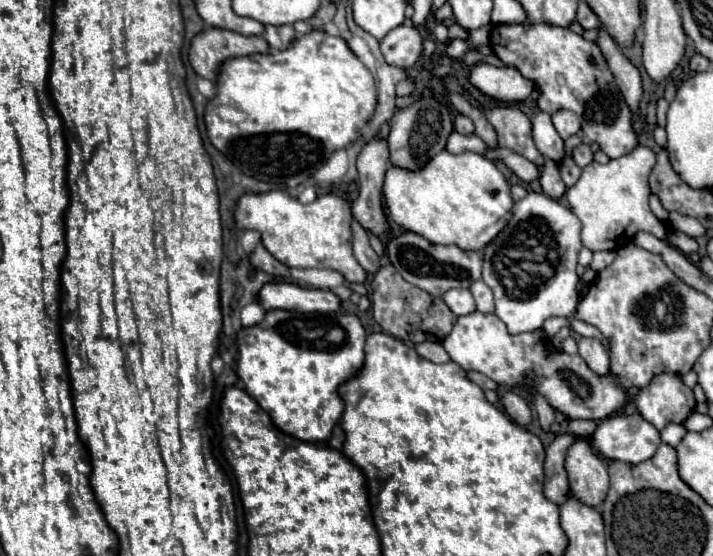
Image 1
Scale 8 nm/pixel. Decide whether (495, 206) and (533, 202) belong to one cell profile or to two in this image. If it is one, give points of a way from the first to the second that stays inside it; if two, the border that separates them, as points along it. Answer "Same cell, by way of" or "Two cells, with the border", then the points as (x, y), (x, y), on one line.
Two cells, with the border (486, 245), (491, 240), (494, 240), (495, 236), (498, 236), (498, 233), (506, 227), (507, 220), (510, 220), (511, 217), (511, 208), (515, 202)

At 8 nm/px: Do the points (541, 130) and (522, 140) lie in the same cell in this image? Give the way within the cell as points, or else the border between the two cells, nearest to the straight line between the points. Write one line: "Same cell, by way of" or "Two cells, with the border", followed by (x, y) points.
Two cells, with the border (530, 117), (531, 134), (536, 149), (540, 151), (545, 160)

